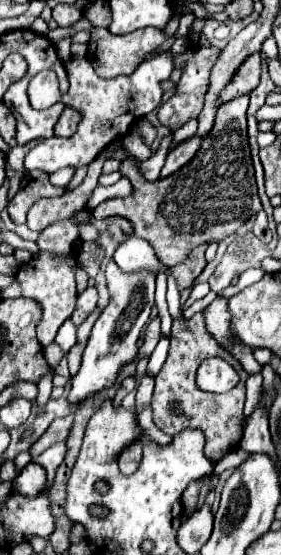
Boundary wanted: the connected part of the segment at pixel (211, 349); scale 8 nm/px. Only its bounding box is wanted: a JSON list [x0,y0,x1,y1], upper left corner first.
[151,313,247,461]

